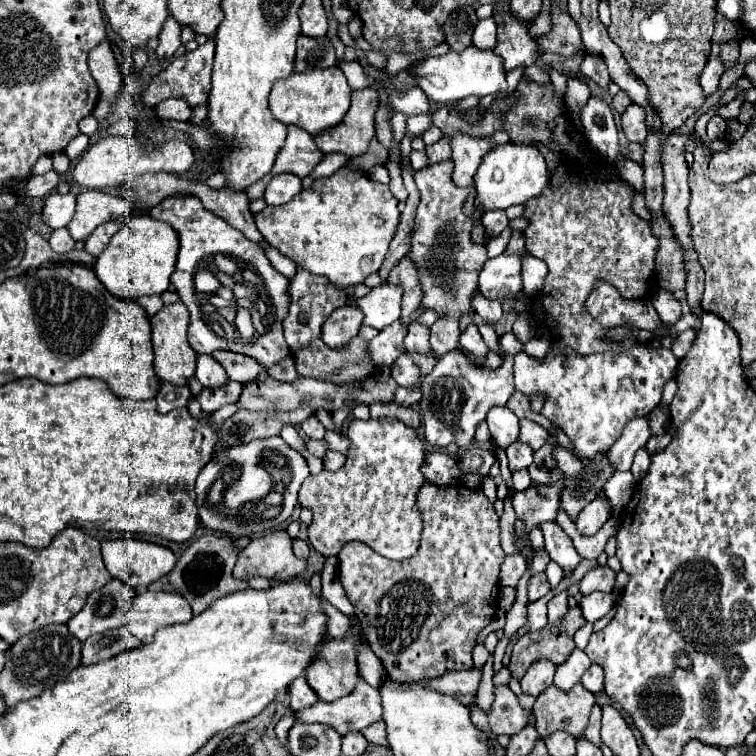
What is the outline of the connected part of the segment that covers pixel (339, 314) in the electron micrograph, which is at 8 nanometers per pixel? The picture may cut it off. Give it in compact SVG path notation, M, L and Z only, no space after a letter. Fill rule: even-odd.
M352 304L342 306L336 312L332 312L324 322L322 340L332 348L344 346L348 340L358 336L362 320L364 320L364 314L356 306Z

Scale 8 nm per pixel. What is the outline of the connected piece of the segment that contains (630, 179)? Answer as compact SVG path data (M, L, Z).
M621 156L618 158L616 168L622 179L644 194L644 172L641 165Z

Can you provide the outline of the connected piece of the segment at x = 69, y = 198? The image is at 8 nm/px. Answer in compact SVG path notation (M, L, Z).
M58 192L48 194L44 208L42 208L44 224L50 226L52 230L64 228L74 216L74 204L76 204L76 194L72 194L72 192L68 192L68 194L58 194Z

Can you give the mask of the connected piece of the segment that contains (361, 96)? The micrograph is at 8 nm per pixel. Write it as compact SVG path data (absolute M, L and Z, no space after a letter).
M364 88L352 92L352 104L344 122L336 124L324 134L316 134L314 142L324 152L344 152L354 158L368 150L370 140L374 138L374 114L378 108L378 92L374 88Z

